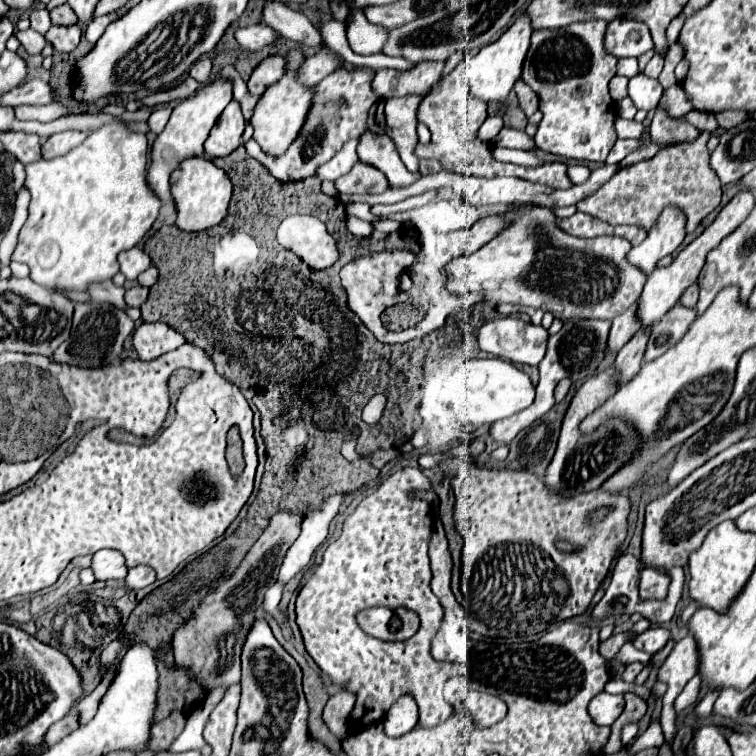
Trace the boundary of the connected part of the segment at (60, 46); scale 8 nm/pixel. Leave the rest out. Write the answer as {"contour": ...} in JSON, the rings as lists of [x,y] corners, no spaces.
{"contour":[[[78,23],[72,27],[70,25],[68,27],[50,27],[50,31],[46,33],[46,39],[60,53],[72,51],[80,43],[80,37],[82,37],[82,27]]]}

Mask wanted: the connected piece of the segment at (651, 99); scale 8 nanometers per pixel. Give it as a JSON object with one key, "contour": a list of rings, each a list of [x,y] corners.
{"contour":[[[638,73],[628,83],[628,97],[634,101],[636,109],[644,109],[644,111],[656,109],[656,103],[660,99],[662,91],[664,89],[658,83],[658,79],[652,79],[652,77],[644,75],[644,73]]]}

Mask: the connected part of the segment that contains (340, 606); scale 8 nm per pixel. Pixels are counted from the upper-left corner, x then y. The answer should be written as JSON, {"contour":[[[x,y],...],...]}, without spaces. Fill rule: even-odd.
{"contour":[[[404,467],[404,469],[398,469],[394,475],[390,475],[372,495],[368,495],[356,507],[356,511],[346,519],[340,539],[328,545],[320,567],[304,583],[296,599],[296,621],[300,625],[306,651],[314,657],[318,667],[332,677],[334,683],[340,683],[340,685],[346,683],[346,689],[358,695],[356,707],[348,719],[350,733],[356,733],[364,729],[366,725],[382,721],[386,711],[402,695],[414,697],[419,711],[418,722],[422,727],[436,727],[438,723],[444,723],[446,719],[455,719],[455,707],[452,709],[452,704],[463,704],[463,701],[466,704],[466,692],[457,689],[470,688],[468,653],[466,653],[466,635],[470,636],[470,631],[462,630],[462,625],[450,627],[448,621],[444,623],[444,617],[437,633],[432,627],[432,623],[444,613],[442,600],[440,605],[438,597],[430,589],[428,545],[432,535],[432,525],[430,525],[432,507],[428,505],[428,501],[414,499],[412,497],[414,491],[434,491],[432,481],[422,473],[420,467]],[[378,606],[405,607],[415,611],[420,615],[420,629],[408,641],[382,641],[366,635],[356,623],[356,613],[360,609]],[[430,641],[432,641],[431,655],[436,660],[432,661],[432,676],[428,676]]]}

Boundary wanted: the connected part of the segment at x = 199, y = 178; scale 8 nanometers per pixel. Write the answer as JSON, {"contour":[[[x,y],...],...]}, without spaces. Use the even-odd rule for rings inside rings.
{"contour":[[[204,157],[184,159],[180,167],[172,173],[172,195],[178,209],[176,225],[182,231],[204,231],[214,225],[220,225],[222,219],[228,215],[232,191],[234,187],[228,181],[226,173],[220,167],[216,167],[212,161]]]}

